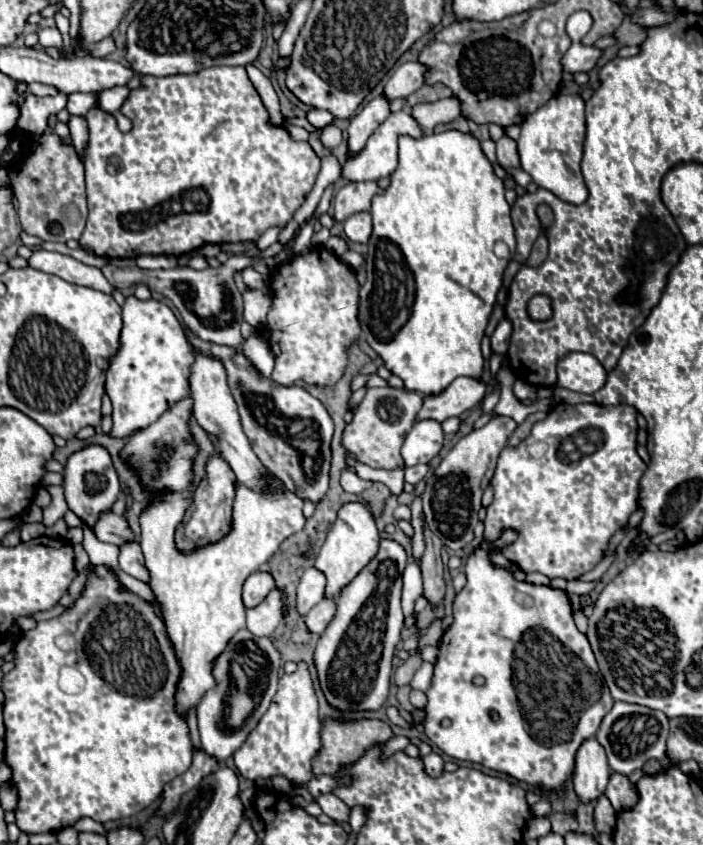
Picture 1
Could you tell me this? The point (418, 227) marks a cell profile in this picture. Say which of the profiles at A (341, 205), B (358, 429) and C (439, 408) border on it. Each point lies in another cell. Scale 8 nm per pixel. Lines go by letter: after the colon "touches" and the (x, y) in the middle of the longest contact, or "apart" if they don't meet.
A: touches (372, 199)
B: touches (414, 391)
C: touches (451, 382)

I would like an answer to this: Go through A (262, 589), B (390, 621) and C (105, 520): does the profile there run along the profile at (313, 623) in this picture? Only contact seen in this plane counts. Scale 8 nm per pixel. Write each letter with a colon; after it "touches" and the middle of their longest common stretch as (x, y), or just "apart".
A: apart
B: touches (332, 617)
C: apart

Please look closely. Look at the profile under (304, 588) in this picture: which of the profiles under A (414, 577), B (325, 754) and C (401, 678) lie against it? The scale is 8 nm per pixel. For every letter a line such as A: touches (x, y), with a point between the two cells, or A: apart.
A: apart
B: apart
C: apart

